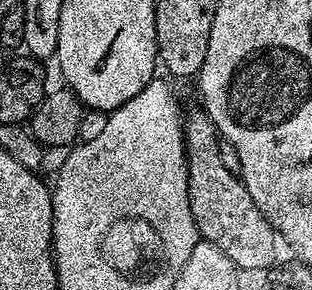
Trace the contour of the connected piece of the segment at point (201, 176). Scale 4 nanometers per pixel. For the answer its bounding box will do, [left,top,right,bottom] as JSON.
[184,111,277,272]

